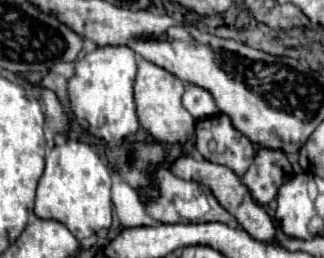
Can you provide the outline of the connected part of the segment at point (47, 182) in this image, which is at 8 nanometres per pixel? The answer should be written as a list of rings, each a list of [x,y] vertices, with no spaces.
[[[63,141],[51,149],[45,159],[45,171],[37,185],[37,199],[35,199],[35,215],[41,219],[55,219],[63,223],[79,241],[95,235],[99,229],[111,225],[111,173],[99,153],[83,143],[83,141]]]

